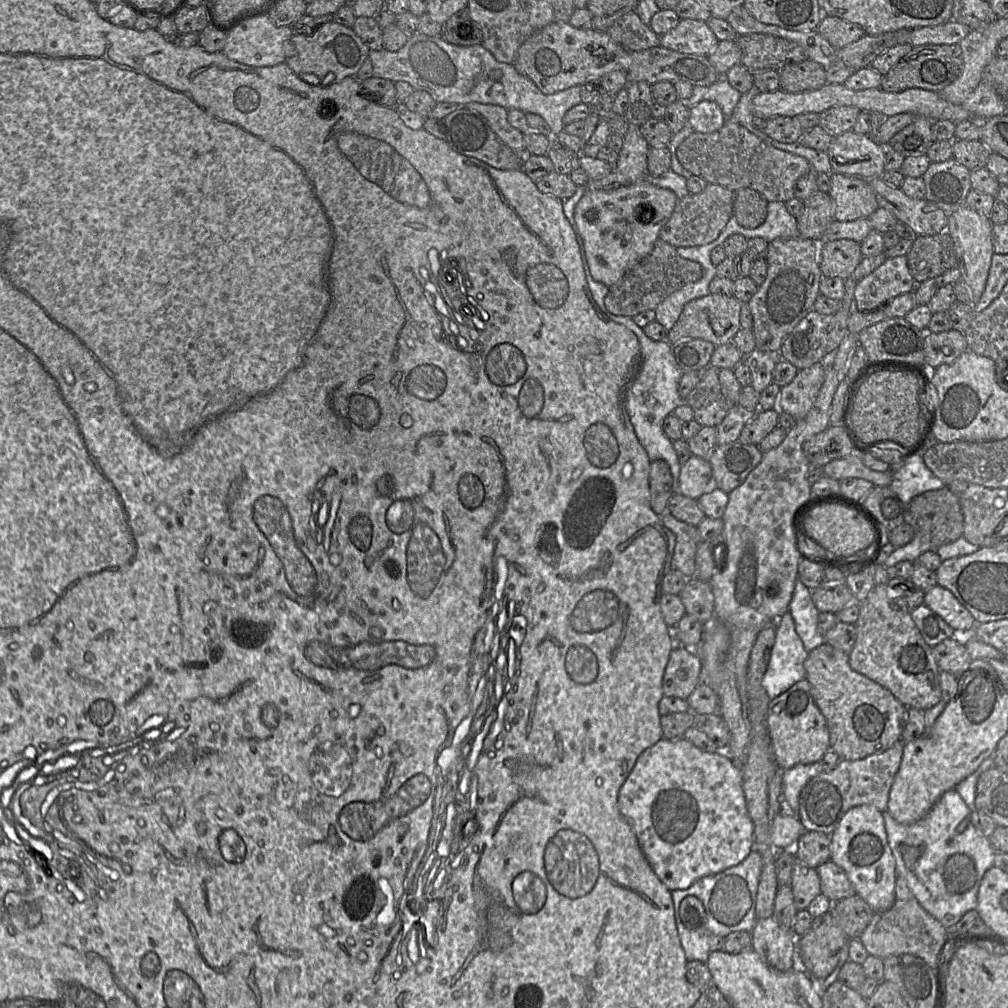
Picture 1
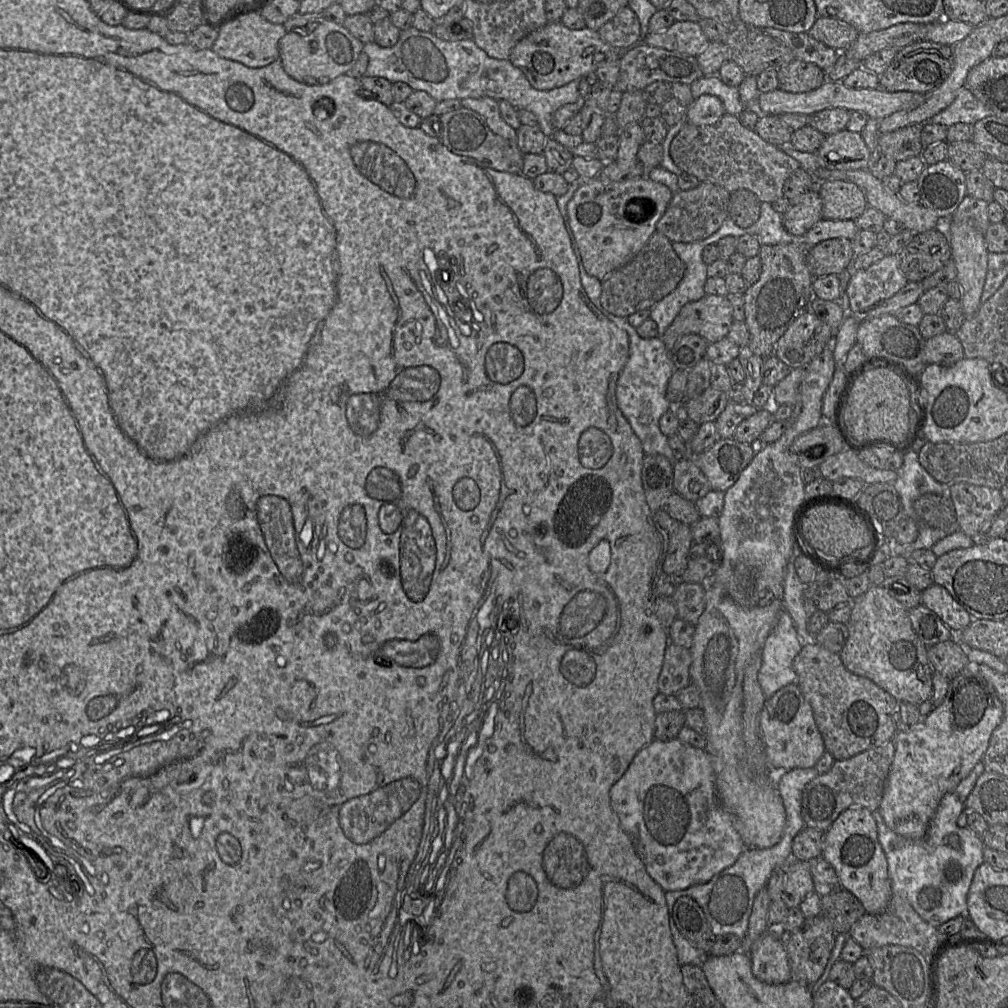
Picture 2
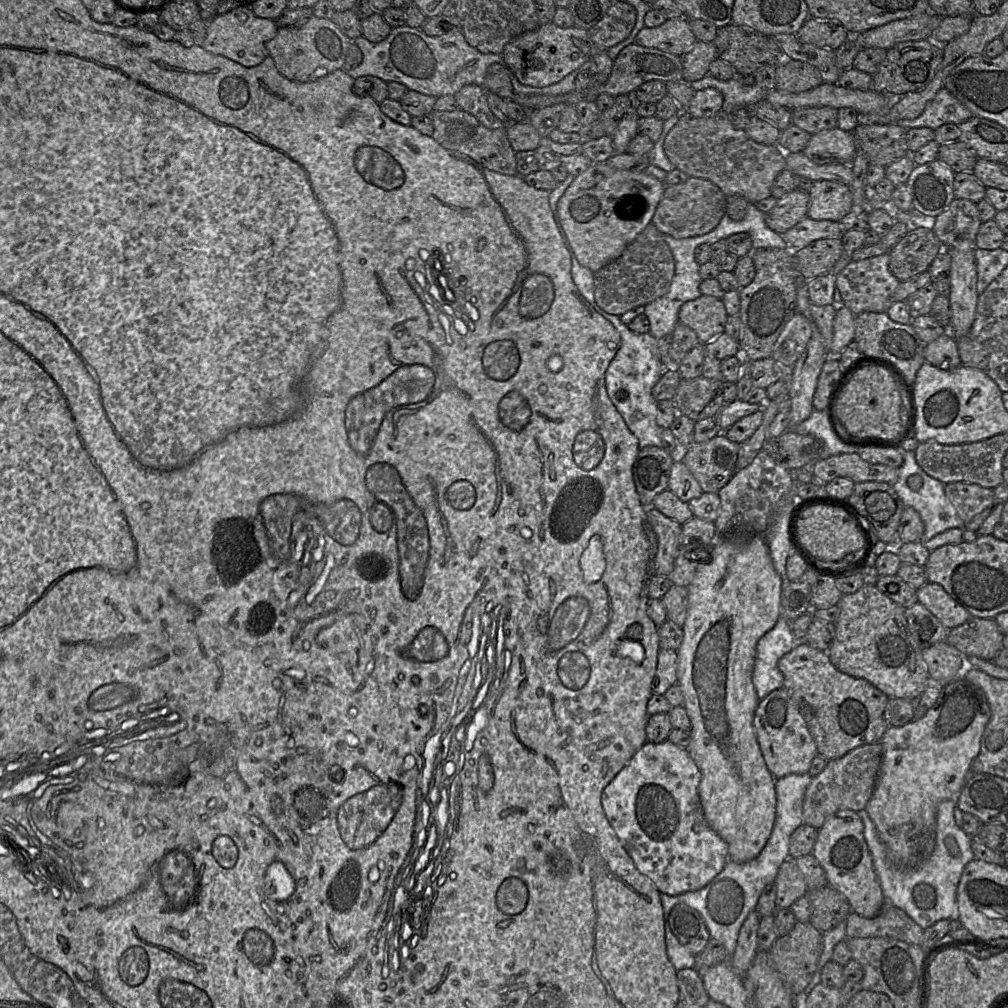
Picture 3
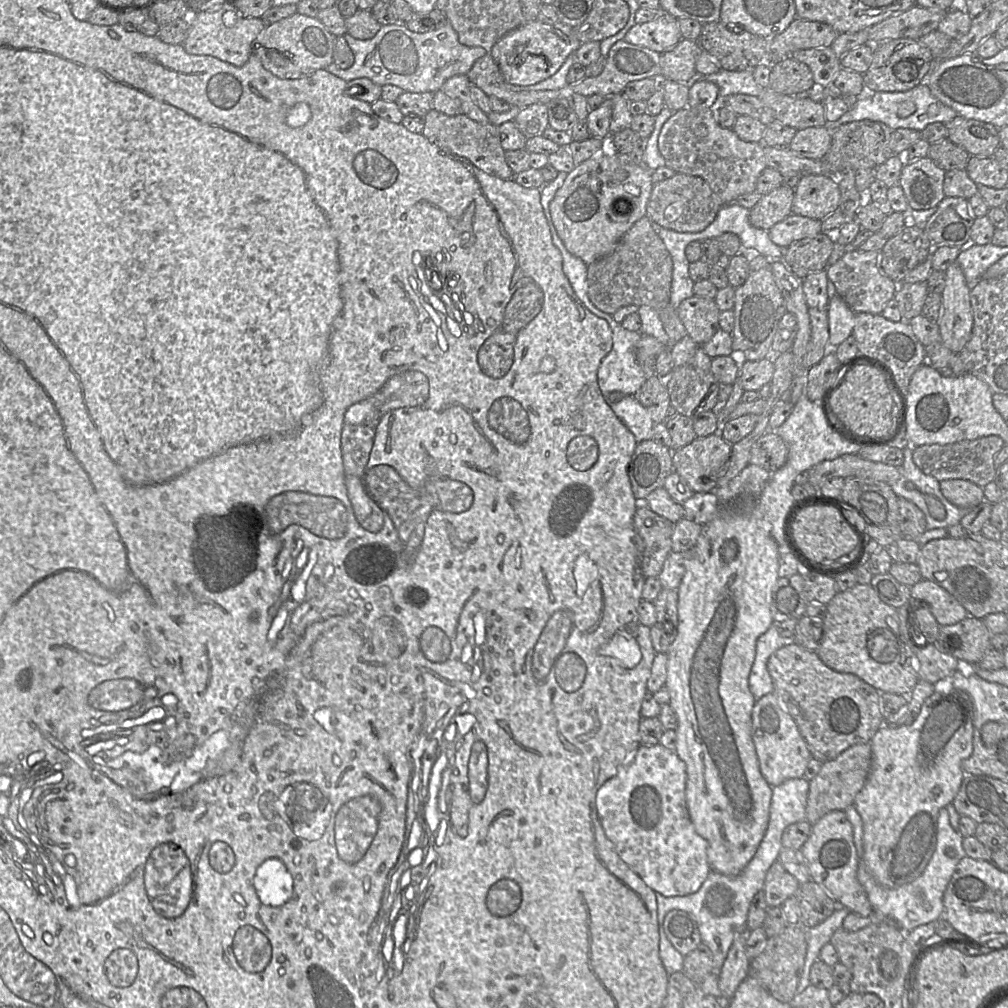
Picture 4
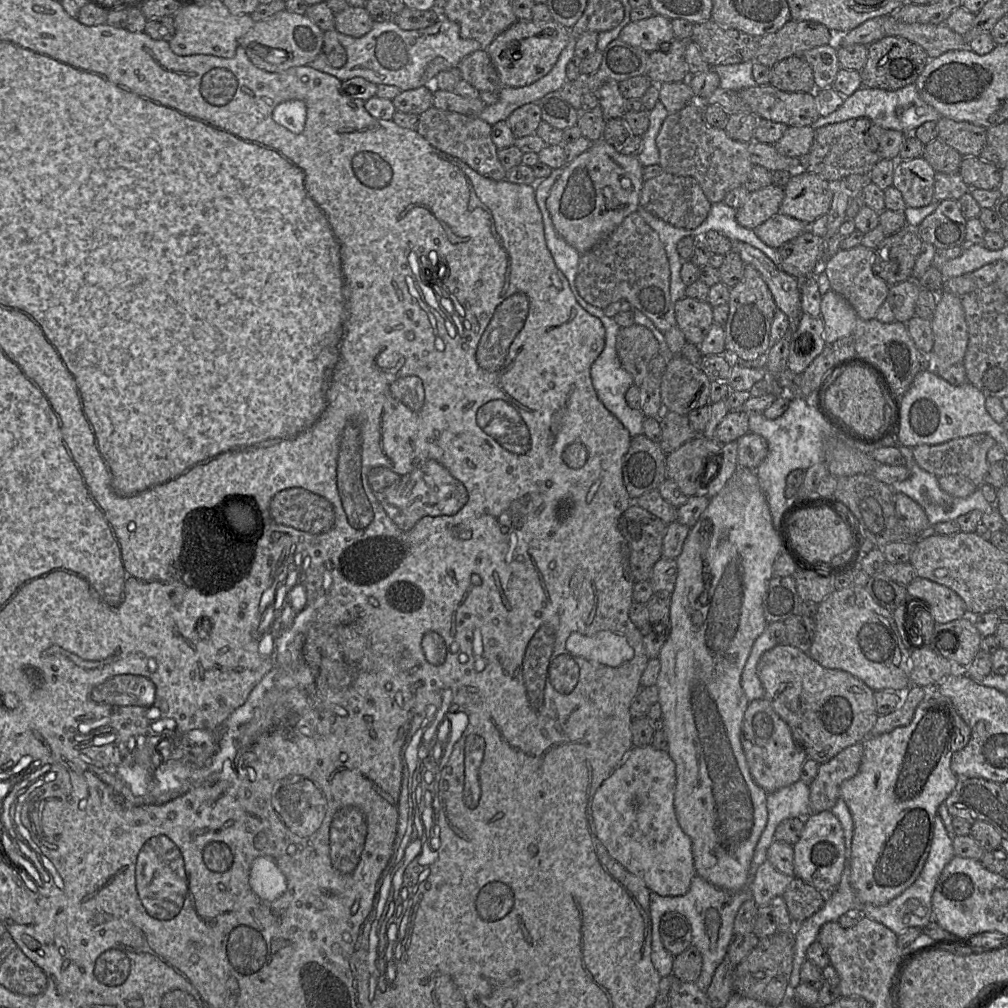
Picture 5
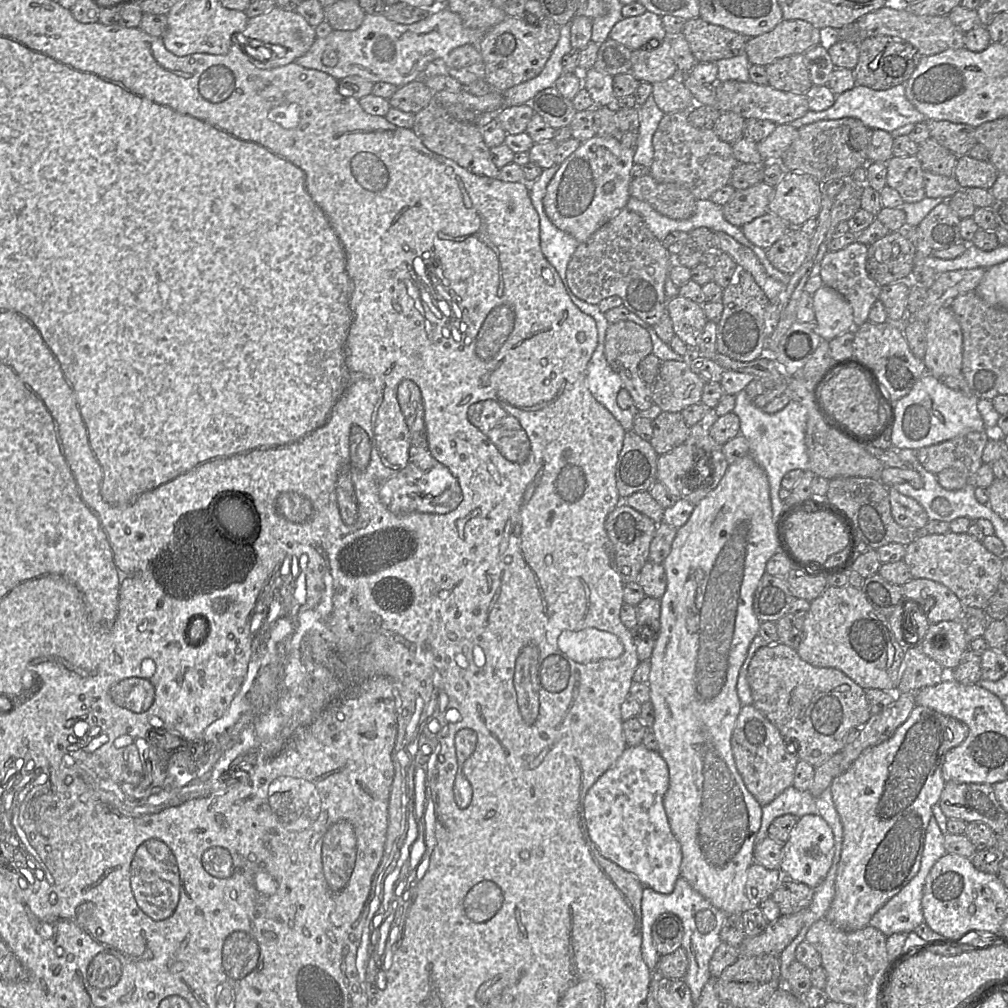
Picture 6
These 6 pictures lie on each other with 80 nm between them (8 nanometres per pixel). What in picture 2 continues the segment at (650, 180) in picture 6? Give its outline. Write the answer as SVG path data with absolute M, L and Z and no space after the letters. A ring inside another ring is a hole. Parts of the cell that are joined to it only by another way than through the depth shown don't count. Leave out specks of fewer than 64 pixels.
M701 182L690 190L679 190L673 193L665 213L656 225L656 231L671 242L702 241L715 233L727 218L729 197L729 191L711 182Z

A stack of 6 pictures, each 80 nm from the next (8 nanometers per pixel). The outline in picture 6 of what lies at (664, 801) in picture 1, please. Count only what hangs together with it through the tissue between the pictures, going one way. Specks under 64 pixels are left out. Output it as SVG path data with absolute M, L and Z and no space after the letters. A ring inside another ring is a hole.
M642 744L627 746L616 763L588 790L583 803L587 836L600 854L632 873L643 886L662 894L673 891L680 877L682 861L681 847L671 831L663 804L668 786L668 766L658 751L647 749Z

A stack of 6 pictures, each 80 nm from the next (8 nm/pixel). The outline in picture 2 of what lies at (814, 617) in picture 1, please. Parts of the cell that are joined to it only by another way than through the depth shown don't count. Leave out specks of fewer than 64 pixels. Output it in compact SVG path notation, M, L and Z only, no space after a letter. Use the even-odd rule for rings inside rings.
M793 558L789 561L783 581L783 609L793 620L799 638L804 642L816 642L815 635L807 630L808 614L804 605L804 584L794 568Z

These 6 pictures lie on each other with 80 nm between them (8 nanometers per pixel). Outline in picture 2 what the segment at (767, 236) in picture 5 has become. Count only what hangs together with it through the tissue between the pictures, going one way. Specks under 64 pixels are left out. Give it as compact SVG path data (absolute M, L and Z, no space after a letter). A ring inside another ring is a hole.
M821 219L803 237L797 239L806 247L832 238L853 239L860 231L854 220Z

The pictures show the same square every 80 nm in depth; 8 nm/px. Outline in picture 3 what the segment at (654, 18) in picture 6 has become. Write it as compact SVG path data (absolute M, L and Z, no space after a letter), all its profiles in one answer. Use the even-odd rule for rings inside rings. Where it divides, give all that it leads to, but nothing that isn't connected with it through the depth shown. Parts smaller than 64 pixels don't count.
M682 17L667 19L658 27L644 27L635 37L634 44L683 56L693 49L696 42L688 19Z

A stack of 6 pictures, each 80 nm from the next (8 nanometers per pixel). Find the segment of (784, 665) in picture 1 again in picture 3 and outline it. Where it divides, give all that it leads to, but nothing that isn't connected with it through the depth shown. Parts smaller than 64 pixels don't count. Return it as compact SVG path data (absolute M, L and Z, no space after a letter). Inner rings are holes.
M781 616L775 626L759 639L752 674L759 701L783 687L784 677L778 668L778 661L798 642L789 627L789 620Z

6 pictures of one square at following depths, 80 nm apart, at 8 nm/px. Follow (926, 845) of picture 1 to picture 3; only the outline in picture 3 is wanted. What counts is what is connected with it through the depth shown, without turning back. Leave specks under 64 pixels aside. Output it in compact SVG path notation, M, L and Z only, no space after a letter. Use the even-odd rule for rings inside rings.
M953 799L945 800L939 804L935 848L927 862L913 872L902 872L888 862L886 847L880 840L874 823L865 811L858 812L863 822L864 837L872 856L873 868L885 902L904 910L923 929L943 919L957 918L957 887L965 866L974 860L971 849L972 838L956 825L955 807L956 800ZM949 836L956 840L960 848L958 857L951 856L946 848L944 840Z

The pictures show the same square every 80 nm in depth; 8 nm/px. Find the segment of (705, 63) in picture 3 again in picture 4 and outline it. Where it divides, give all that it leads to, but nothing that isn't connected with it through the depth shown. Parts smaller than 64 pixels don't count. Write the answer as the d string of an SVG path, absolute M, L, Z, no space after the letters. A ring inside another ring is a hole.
M682 39L675 48L660 57L661 80L690 84L696 72L696 60L701 52L698 41Z

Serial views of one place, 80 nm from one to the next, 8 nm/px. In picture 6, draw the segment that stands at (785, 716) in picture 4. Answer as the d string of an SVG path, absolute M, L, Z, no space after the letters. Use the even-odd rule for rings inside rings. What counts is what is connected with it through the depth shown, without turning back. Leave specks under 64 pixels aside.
M753 705L742 706L731 737L737 770L750 794L763 807L792 786L799 761L778 729Z

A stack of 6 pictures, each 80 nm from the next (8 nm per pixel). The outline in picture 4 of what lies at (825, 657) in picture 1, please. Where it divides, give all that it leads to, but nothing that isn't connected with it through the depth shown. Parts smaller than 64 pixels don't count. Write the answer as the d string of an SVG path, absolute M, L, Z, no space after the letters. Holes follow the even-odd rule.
M790 642L776 650L767 661L779 703L795 721L813 758L822 763L833 760L857 744L869 743L885 725L881 693L859 677L826 666L816 652Z

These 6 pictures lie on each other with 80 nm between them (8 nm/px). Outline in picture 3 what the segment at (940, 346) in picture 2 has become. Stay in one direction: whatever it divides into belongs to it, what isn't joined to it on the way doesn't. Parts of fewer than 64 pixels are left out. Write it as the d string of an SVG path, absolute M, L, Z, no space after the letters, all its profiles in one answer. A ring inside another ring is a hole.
M949 332L926 344L924 358L925 362L943 370L951 370L962 365L957 341Z

